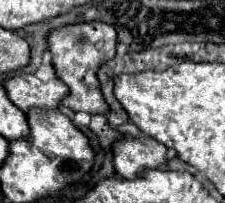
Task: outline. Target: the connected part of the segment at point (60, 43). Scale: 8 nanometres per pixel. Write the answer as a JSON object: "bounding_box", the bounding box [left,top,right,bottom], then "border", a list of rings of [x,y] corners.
{"bounding_box":[48,21,116,115],"border":[[[104,21],[90,23],[72,23],[48,33],[48,51],[52,53],[52,65],[58,75],[68,85],[68,95],[62,99],[62,105],[72,111],[84,111],[90,115],[108,113],[108,105],[102,97],[100,83],[96,79],[96,67],[110,61],[116,55],[116,31]]]}

